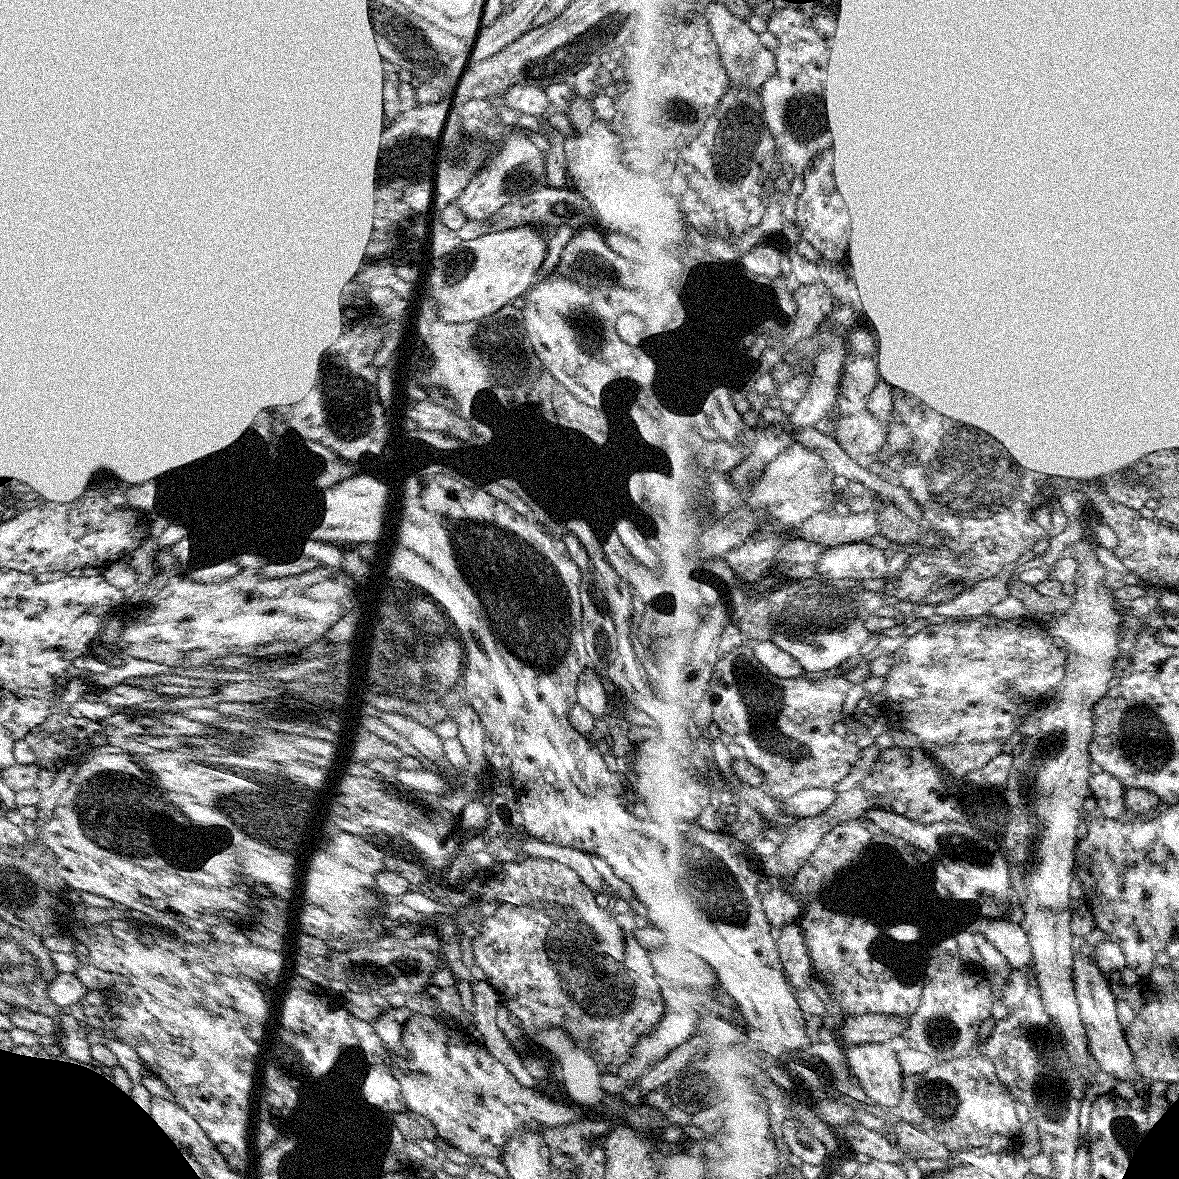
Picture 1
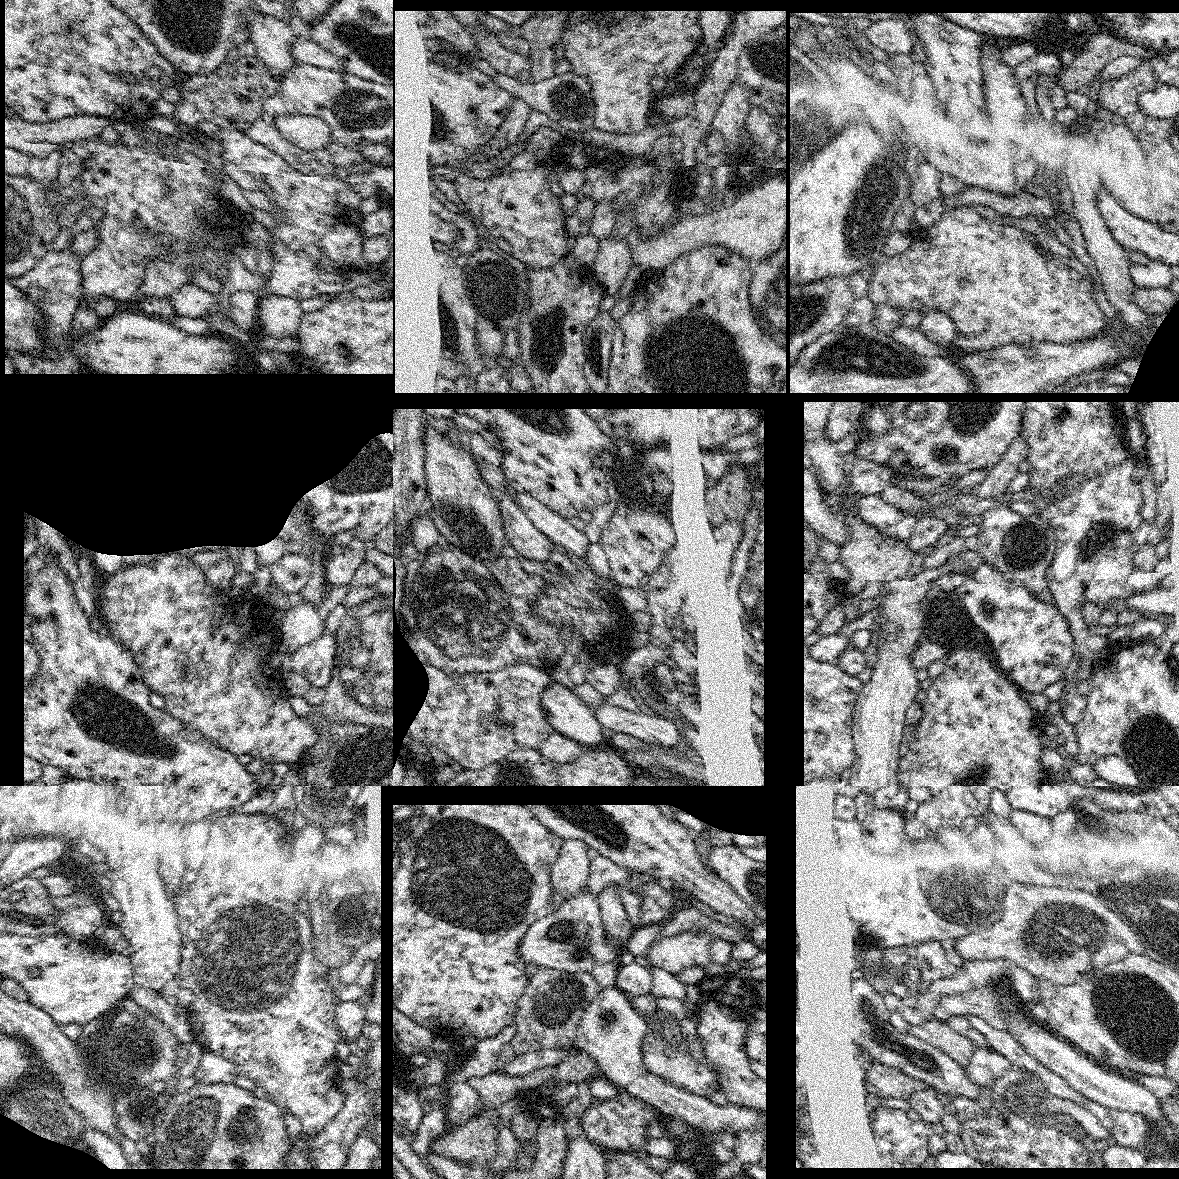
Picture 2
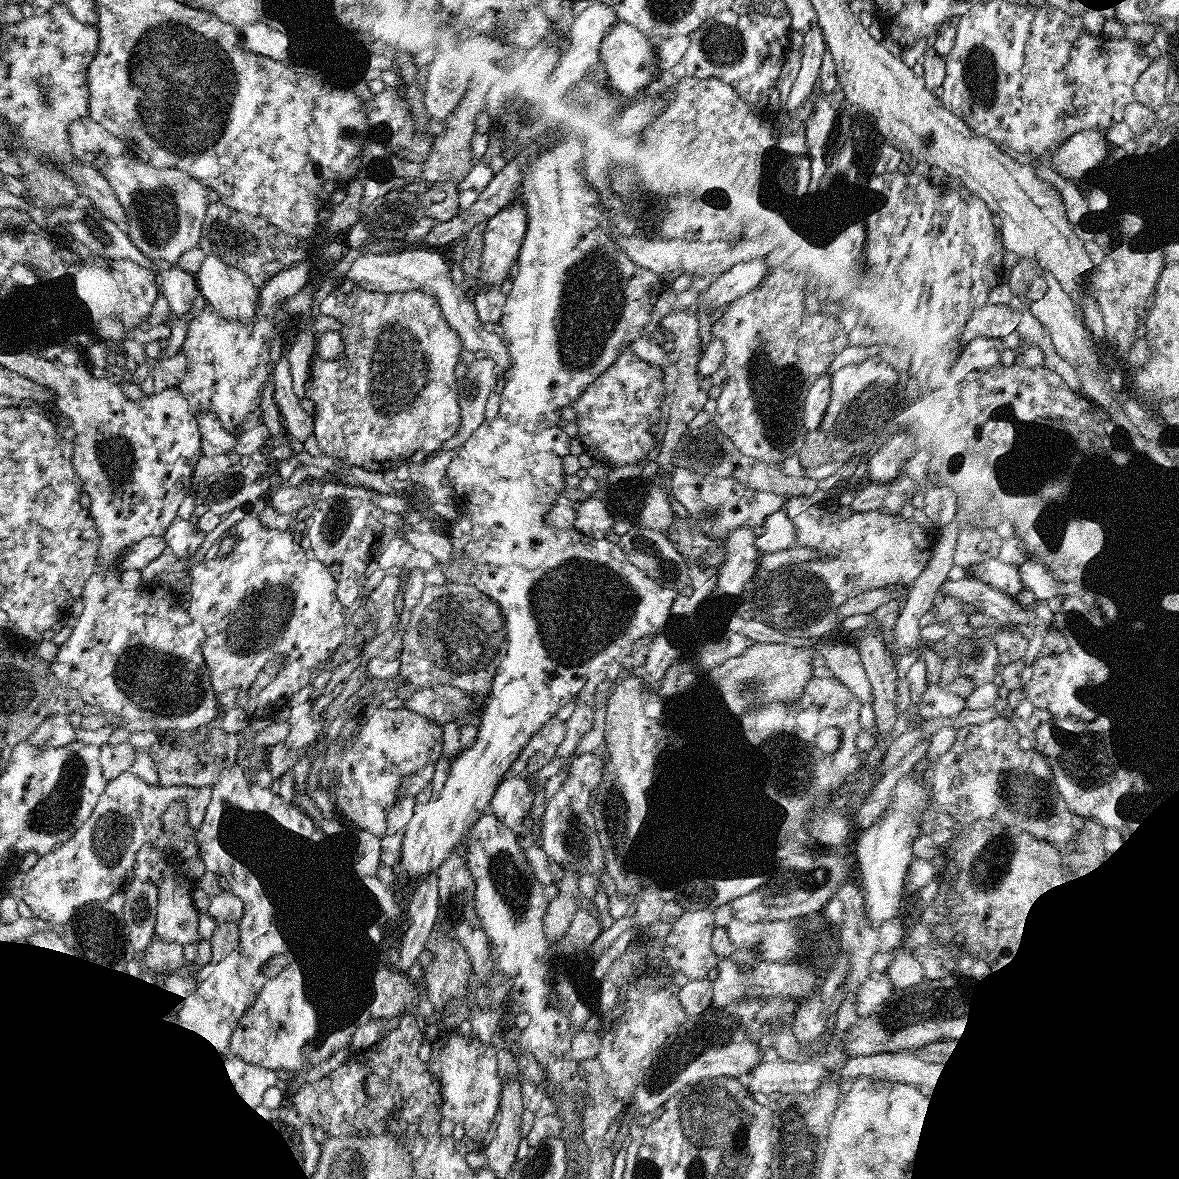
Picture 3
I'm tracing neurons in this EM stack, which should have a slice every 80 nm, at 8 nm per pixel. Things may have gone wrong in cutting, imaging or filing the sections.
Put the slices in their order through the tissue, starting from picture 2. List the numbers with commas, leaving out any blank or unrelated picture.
2, 3, 1

